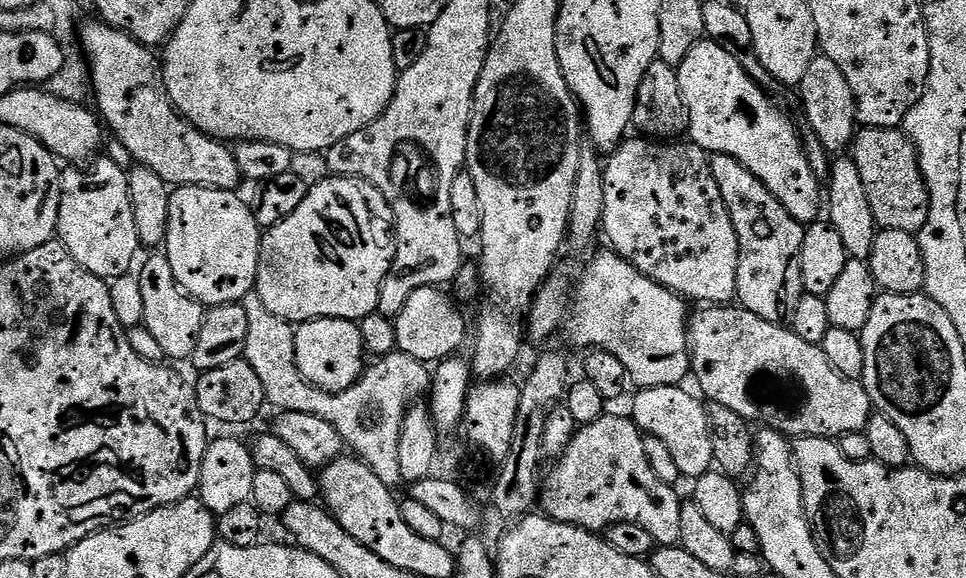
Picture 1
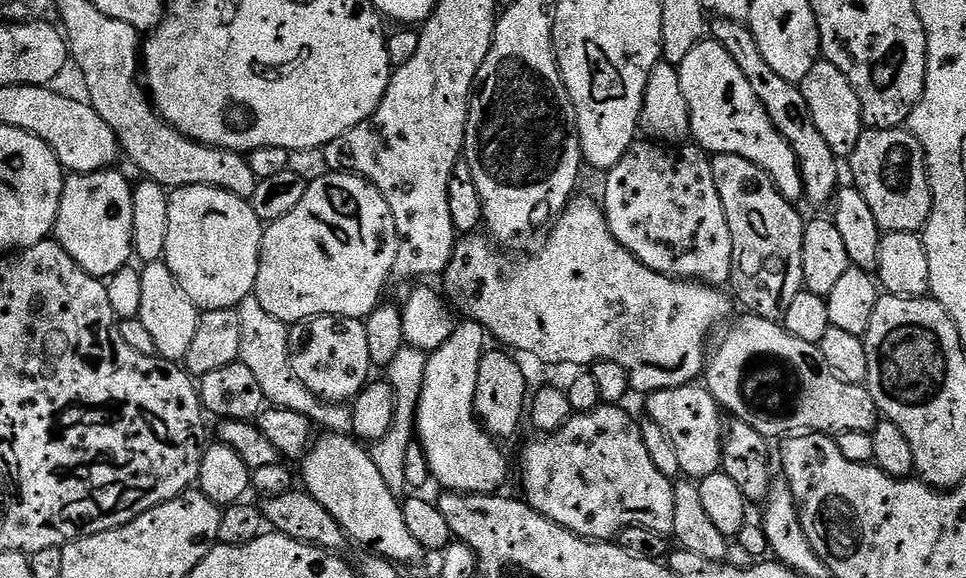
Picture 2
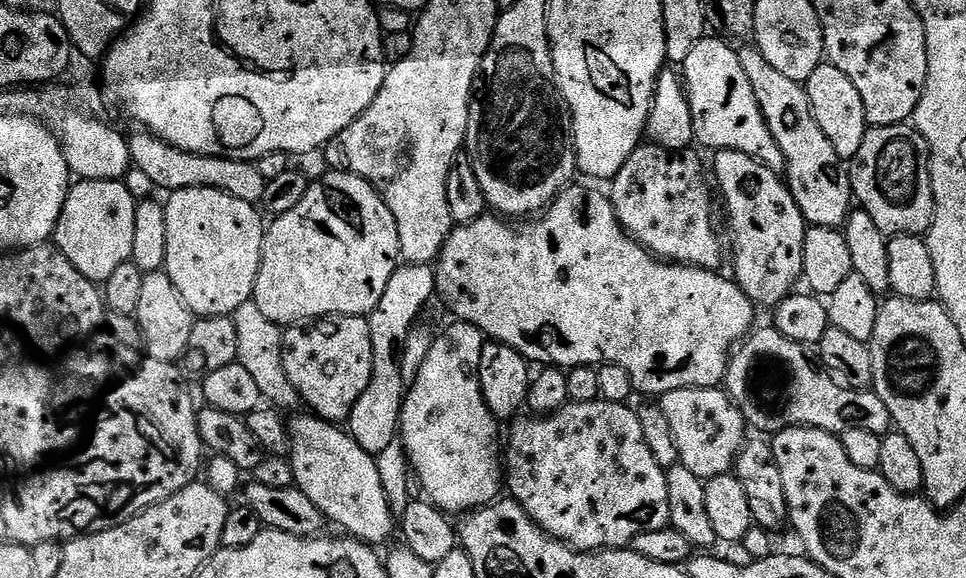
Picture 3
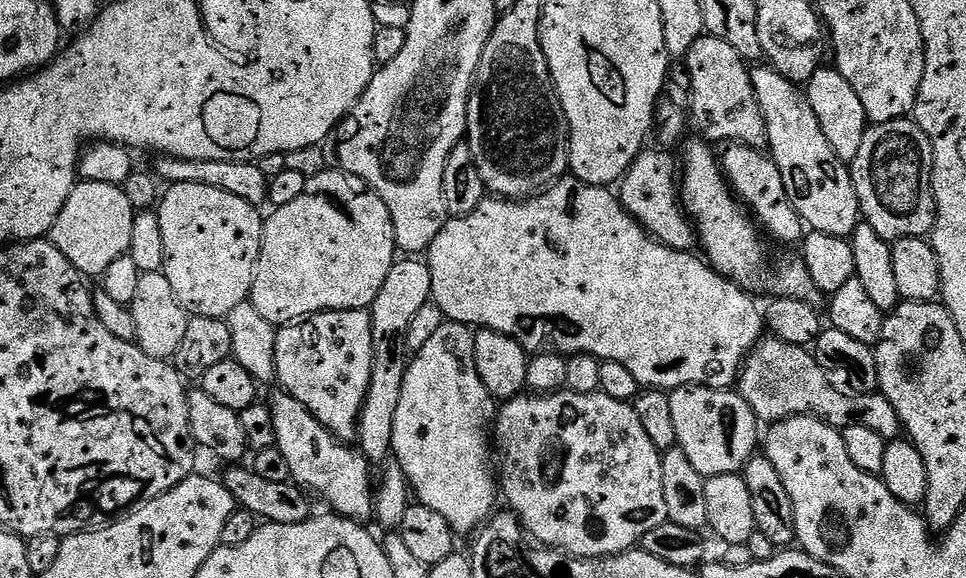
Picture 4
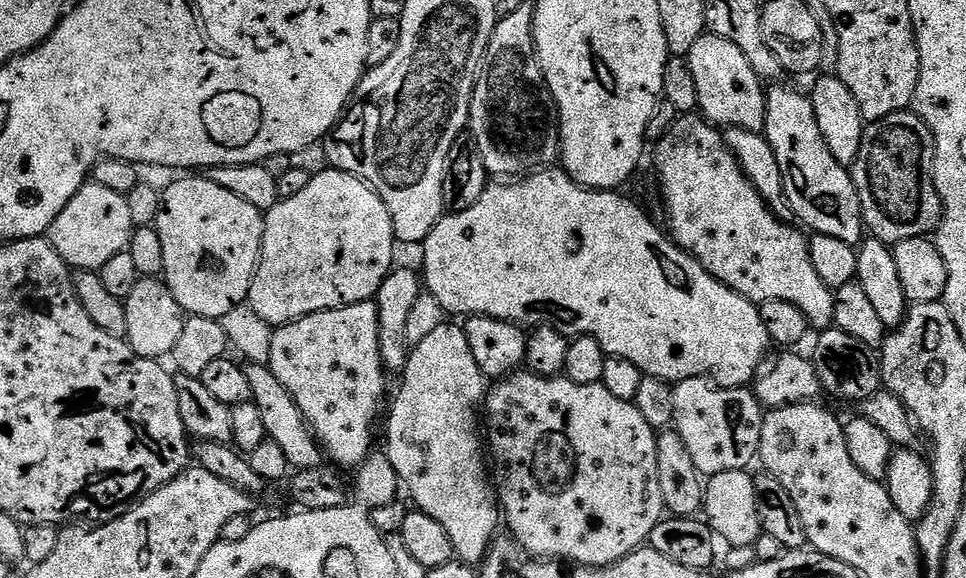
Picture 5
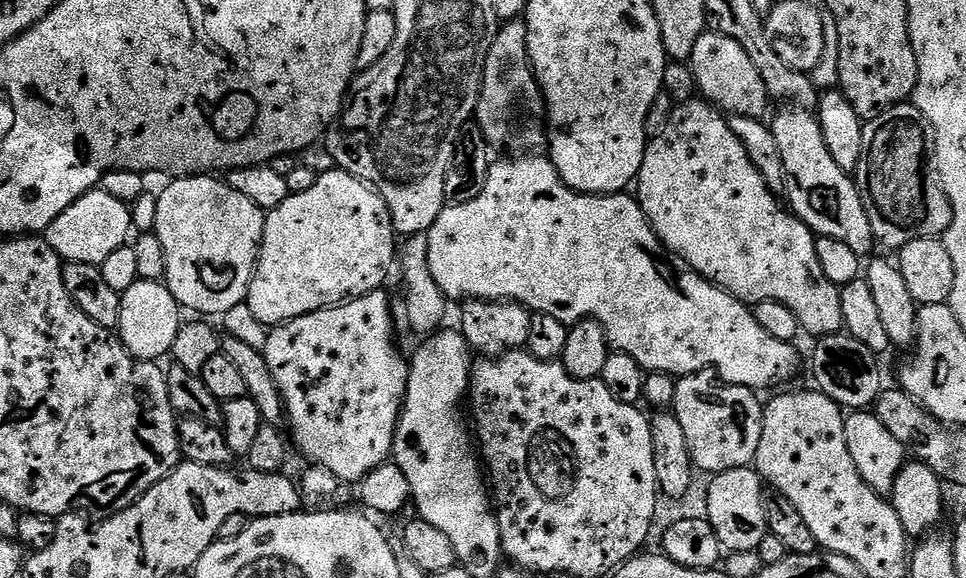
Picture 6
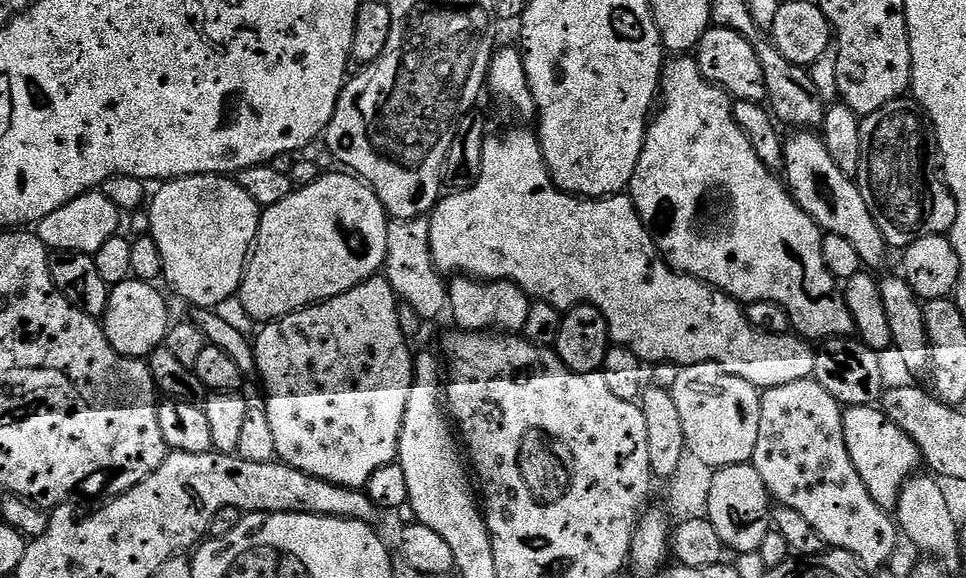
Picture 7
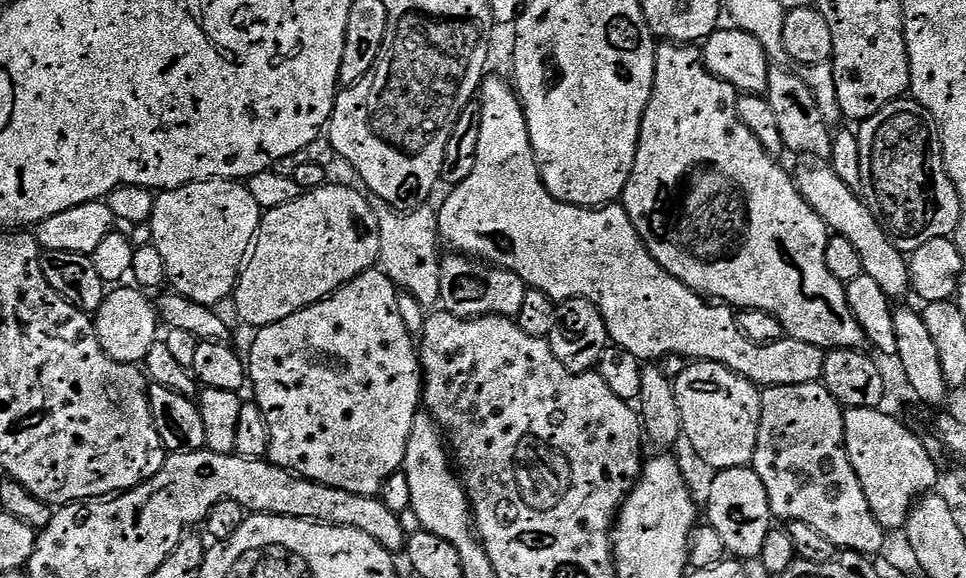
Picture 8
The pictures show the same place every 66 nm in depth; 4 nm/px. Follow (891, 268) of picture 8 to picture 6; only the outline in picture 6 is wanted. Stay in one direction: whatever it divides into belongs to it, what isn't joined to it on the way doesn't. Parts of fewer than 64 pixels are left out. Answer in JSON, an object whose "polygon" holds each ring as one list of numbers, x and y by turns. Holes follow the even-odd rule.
{"polygon":[[794,107,780,111,784,112,777,114,770,127,778,142,778,150,782,150,782,166,786,166,784,192,791,211,816,236,835,238,837,242,850,246,854,254,867,257,874,245,874,237,855,179,844,172,842,166,834,162,830,150,826,150,820,122,811,111]]}

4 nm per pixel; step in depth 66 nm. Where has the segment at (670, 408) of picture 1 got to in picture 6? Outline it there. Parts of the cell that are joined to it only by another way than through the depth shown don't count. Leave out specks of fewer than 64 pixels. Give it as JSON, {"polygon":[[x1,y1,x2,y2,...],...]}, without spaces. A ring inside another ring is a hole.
{"polygon":[[695,372,689,376,681,376,676,380,671,411,682,422,682,431,686,434,686,446,690,446,693,465,707,474,725,472,735,468,747,468,758,454,758,442,762,442,762,422,764,421,764,404,751,388,743,388,737,384,726,384,715,372]]}

